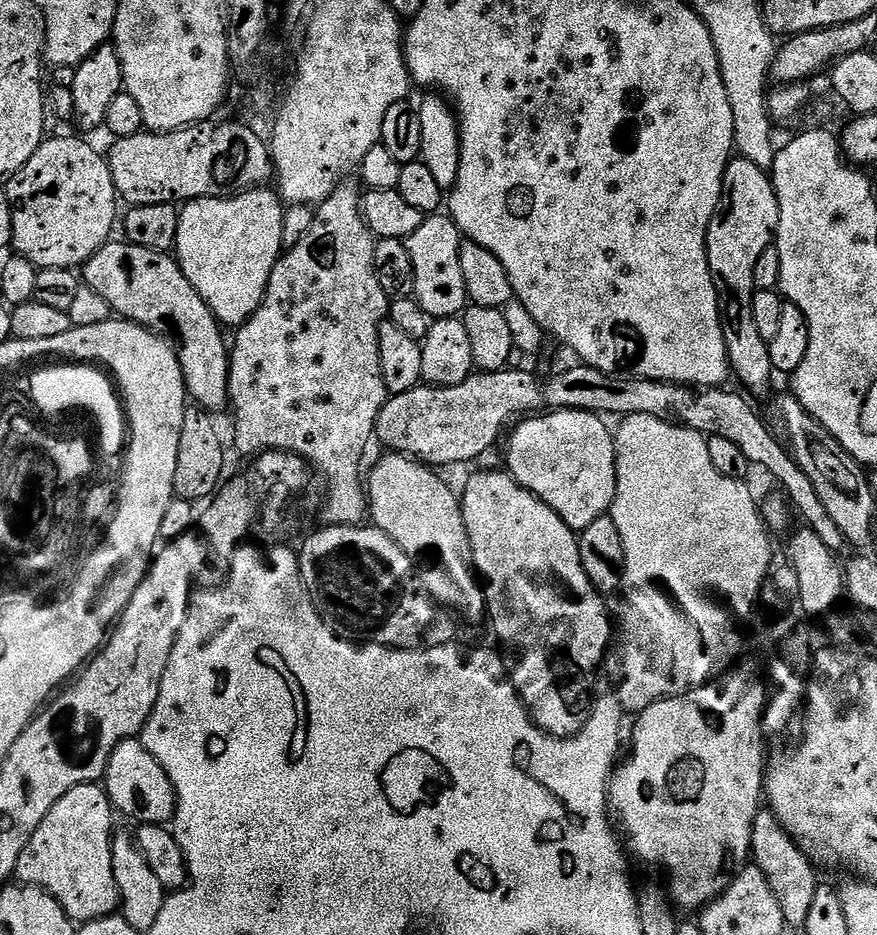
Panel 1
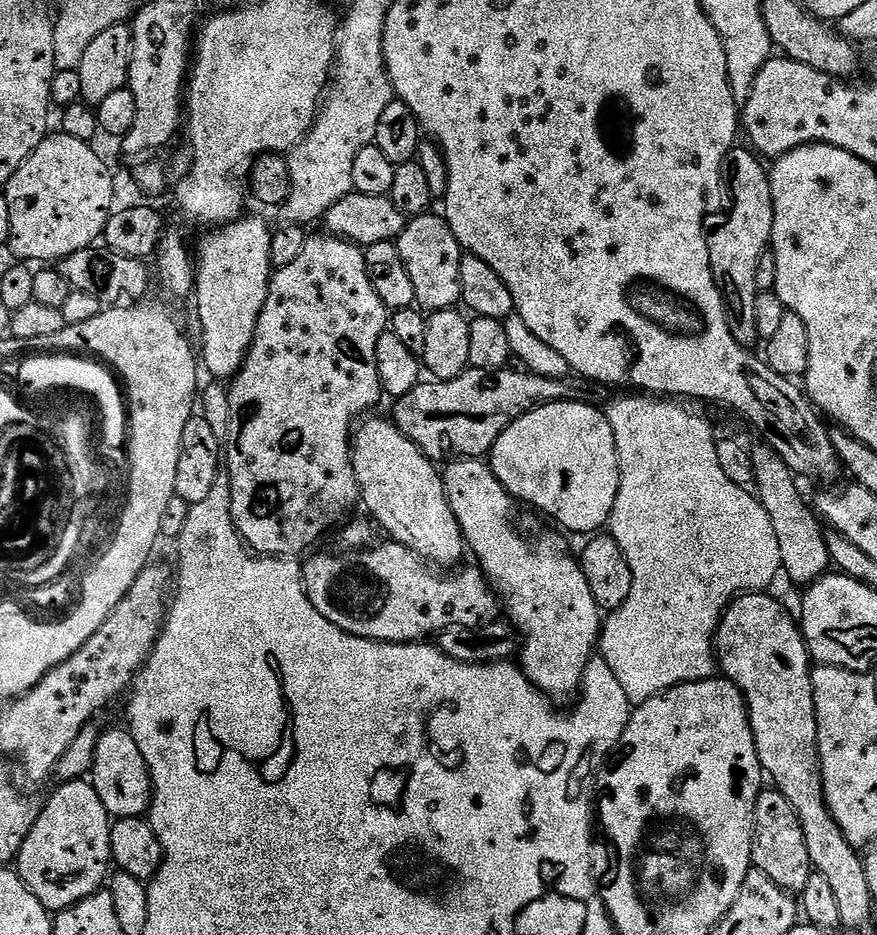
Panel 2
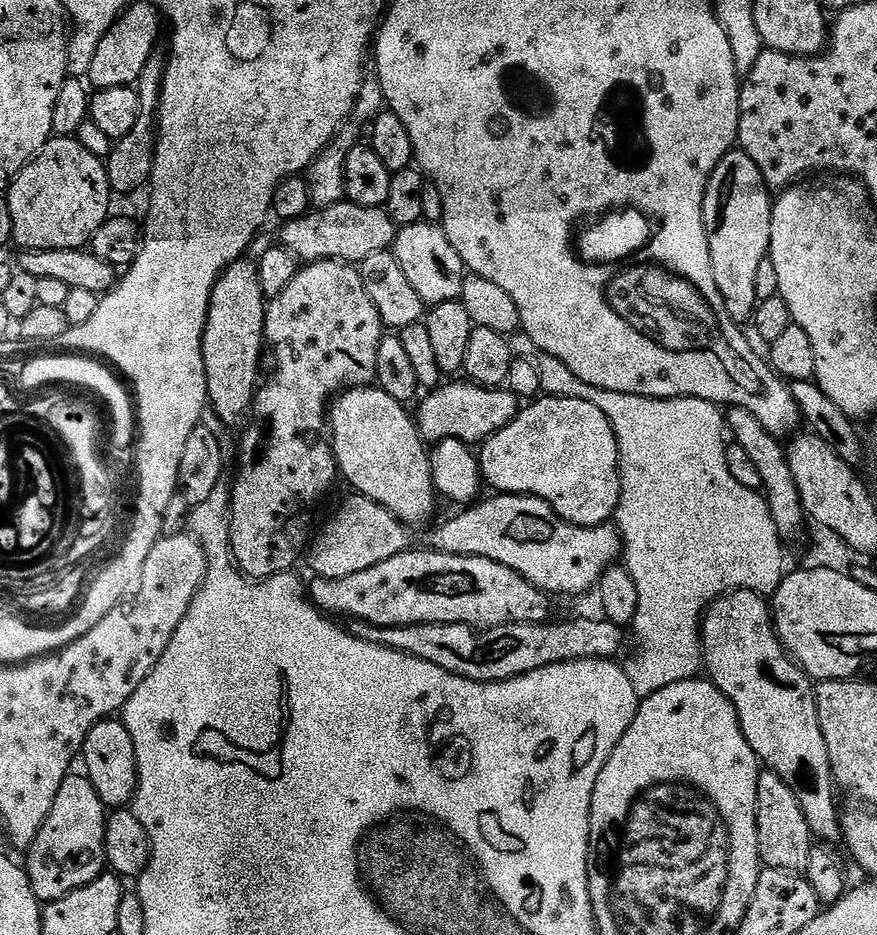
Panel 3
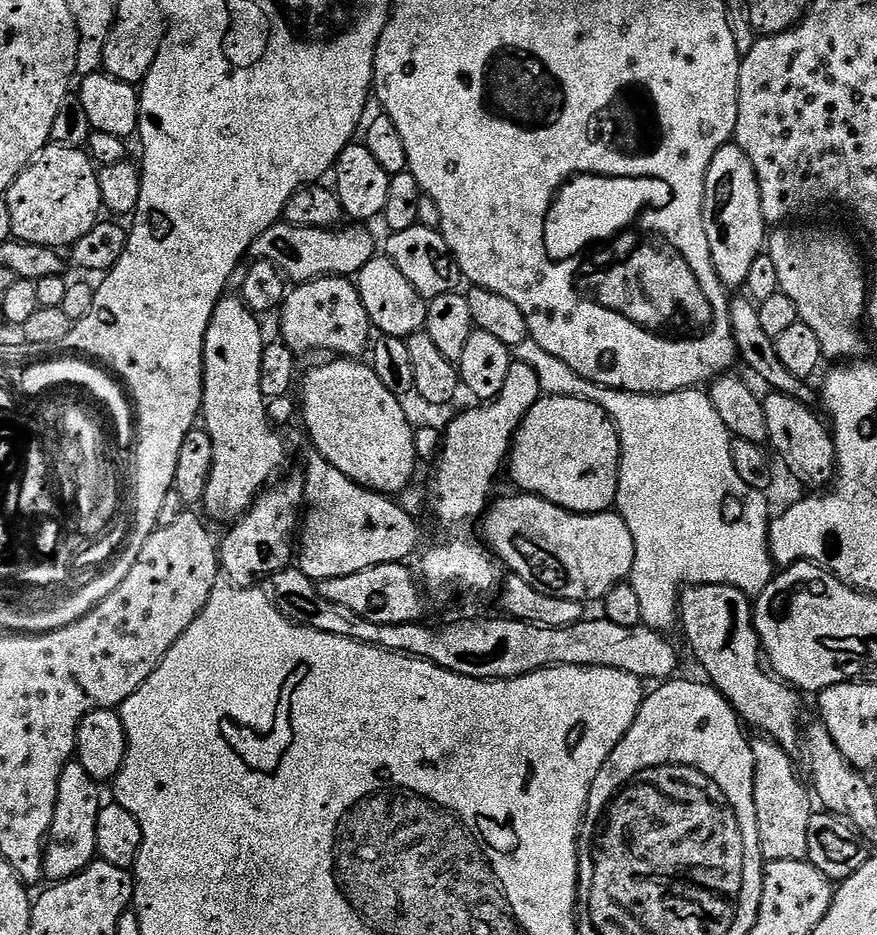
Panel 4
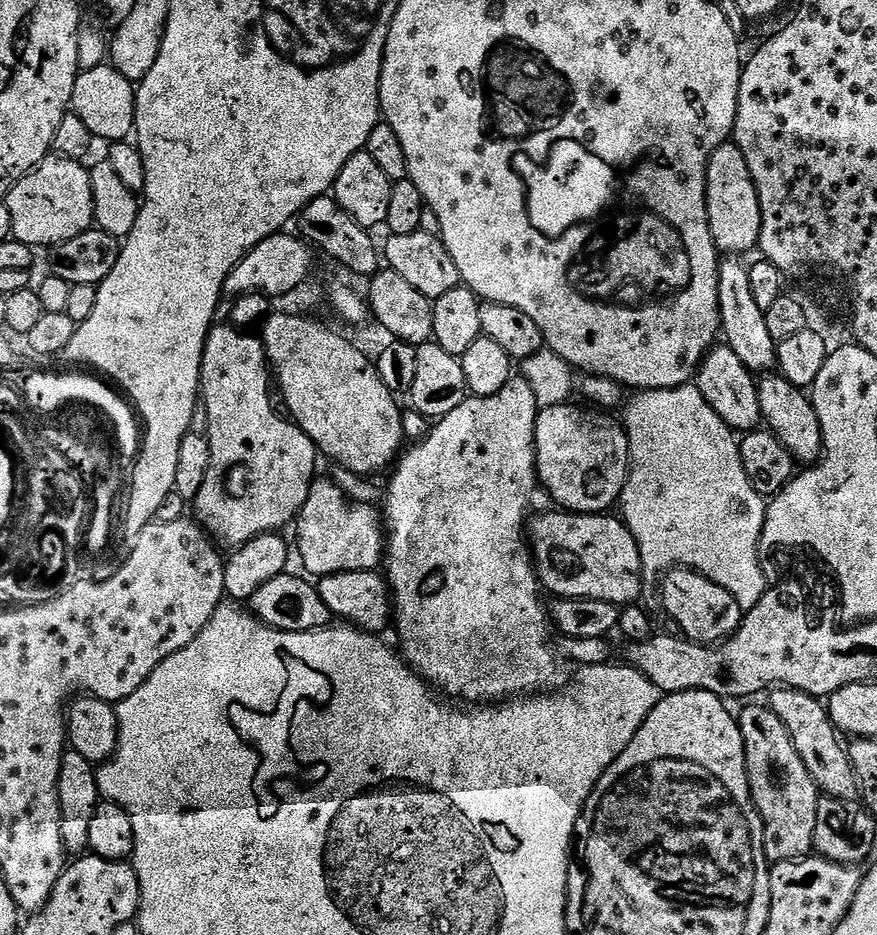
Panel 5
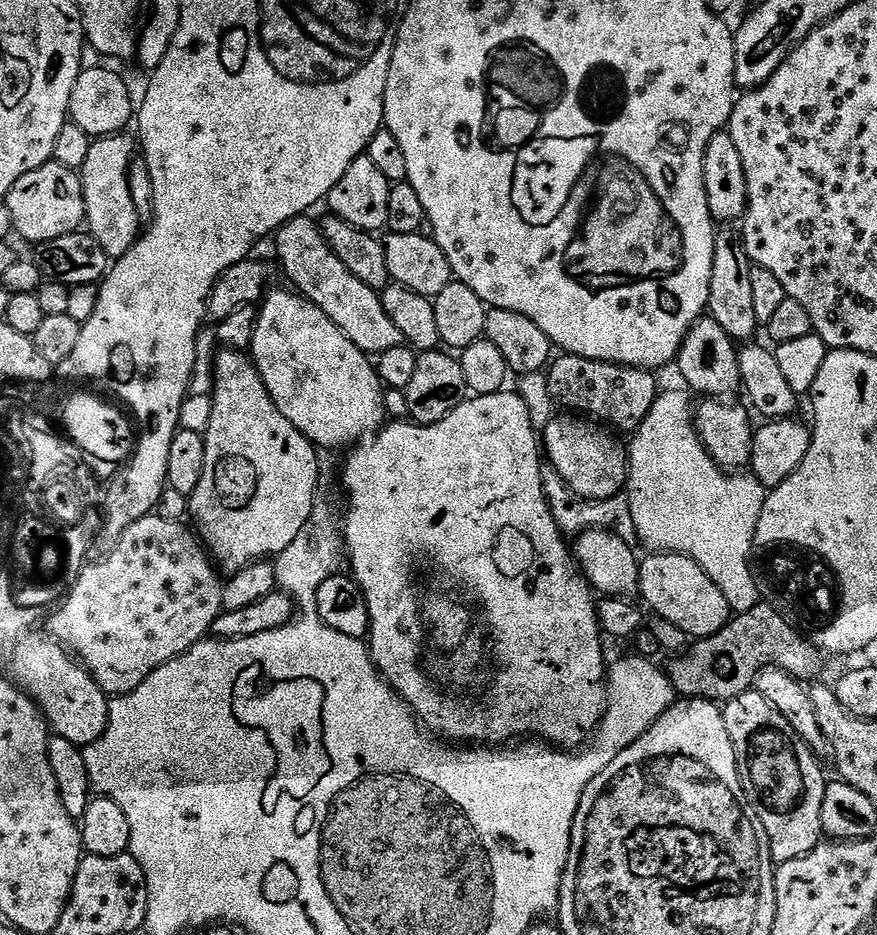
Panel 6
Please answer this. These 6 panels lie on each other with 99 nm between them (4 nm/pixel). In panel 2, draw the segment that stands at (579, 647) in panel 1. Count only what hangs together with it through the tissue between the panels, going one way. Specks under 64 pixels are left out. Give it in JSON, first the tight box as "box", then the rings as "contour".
{"box":[442,458,602,700],"contour":[[[456,458],[451,463],[442,472],[450,510],[458,518],[471,555],[473,552],[480,559],[480,571],[502,597],[503,607],[508,607],[507,619],[522,641],[519,667],[549,700],[575,697],[581,691],[588,663],[597,655],[602,629],[602,610],[596,605],[579,559],[571,556],[556,536],[544,536],[536,545],[520,536],[512,525],[514,500],[488,462]]]}

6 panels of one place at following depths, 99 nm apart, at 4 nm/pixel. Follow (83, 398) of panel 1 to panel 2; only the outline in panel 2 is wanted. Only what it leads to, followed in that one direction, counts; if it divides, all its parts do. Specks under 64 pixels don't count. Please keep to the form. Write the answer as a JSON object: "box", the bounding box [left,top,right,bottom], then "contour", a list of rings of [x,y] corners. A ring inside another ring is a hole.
{"box":[15,354,126,450],"contour":[[[32,354],[28,358],[32,364],[28,364],[28,368],[23,368],[23,371],[19,371],[15,377],[15,381],[26,392],[35,395],[35,391],[39,391],[40,388],[48,389],[56,385],[75,385],[77,388],[91,390],[100,397],[100,401],[103,401],[100,412],[104,416],[104,421],[100,420],[94,428],[94,431],[98,433],[100,446],[102,442],[104,442],[104,450],[123,446],[120,440],[120,424],[116,424],[116,408],[126,408],[126,400],[122,395],[122,388],[117,377],[103,363],[93,362],[91,359],[81,358],[76,354]],[[91,362],[96,364],[91,364]]]}

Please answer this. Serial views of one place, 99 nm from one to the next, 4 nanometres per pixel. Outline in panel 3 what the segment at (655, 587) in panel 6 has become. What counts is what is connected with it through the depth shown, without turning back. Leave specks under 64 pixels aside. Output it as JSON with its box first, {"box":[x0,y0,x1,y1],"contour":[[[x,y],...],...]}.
{"box":[700,590,842,841],"contour":[[[743,590],[721,596],[719,600],[709,604],[707,612],[703,614],[700,640],[703,644],[703,667],[706,669],[707,679],[734,706],[740,719],[742,734],[746,742],[750,742],[757,760],[767,771],[778,774],[778,778],[782,778],[792,787],[802,806],[802,814],[806,814],[806,822],[817,841],[839,841],[842,812],[839,807],[836,809],[838,788],[832,779],[830,754],[818,718],[814,681],[784,649],[780,635],[776,632],[776,624],[772,621],[769,601],[759,592]]]}

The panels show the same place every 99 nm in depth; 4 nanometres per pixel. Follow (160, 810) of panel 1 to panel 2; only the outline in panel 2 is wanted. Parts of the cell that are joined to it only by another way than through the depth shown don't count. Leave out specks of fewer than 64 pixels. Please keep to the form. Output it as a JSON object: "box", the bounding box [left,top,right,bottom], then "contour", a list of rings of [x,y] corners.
{"box":[90,728,152,818],"contour":[[[116,728],[97,739],[90,783],[98,790],[109,817],[140,818],[152,807],[152,775],[131,731]]]}

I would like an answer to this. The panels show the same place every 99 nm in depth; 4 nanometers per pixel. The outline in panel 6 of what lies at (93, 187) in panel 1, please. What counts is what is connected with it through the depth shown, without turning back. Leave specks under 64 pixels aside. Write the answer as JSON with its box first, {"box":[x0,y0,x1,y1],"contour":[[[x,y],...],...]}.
{"box":[6,162,84,246],"contour":[[[49,162],[22,174],[6,197],[12,219],[12,231],[29,241],[32,246],[62,238],[62,234],[81,231],[84,219],[84,191],[79,172],[66,170],[66,166]]]}

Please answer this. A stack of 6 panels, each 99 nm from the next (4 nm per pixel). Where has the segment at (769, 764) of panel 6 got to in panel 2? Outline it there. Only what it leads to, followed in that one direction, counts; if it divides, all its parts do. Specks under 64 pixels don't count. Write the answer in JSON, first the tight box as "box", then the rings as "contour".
{"box":[752,790,814,893],"contour":[[[775,790],[761,791],[756,799],[756,834],[752,838],[752,866],[755,871],[766,874],[785,892],[803,893],[806,882],[810,882],[814,871],[810,850],[806,850],[806,838],[794,814],[794,806],[783,794]]]}

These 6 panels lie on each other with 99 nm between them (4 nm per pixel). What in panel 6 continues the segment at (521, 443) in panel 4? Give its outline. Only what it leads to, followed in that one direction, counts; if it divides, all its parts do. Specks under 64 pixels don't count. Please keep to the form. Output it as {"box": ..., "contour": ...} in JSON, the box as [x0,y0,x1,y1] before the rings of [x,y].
{"box":[542,414,628,500],"contour":[[[562,414],[554,417],[542,431],[542,446],[547,461],[553,465],[567,486],[577,495],[588,500],[610,499],[619,495],[628,481],[628,450],[616,440],[613,433],[589,419]]]}

